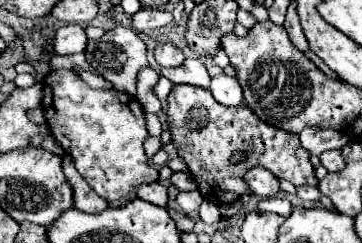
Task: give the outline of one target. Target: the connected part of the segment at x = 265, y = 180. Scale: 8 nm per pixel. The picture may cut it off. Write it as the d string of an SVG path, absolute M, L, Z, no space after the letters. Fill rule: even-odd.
M252 167L246 175L244 175L244 181L248 183L250 191L258 197L274 197L278 195L280 191L280 185L278 185L278 179L276 175L272 175L268 169L262 169L262 167Z

